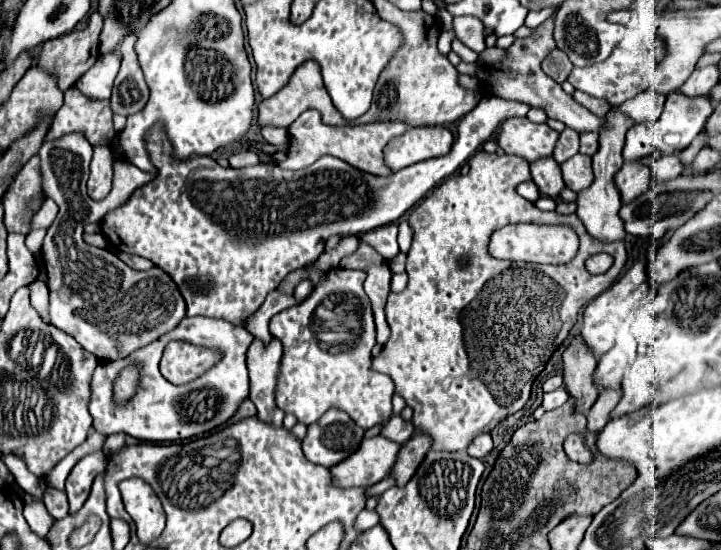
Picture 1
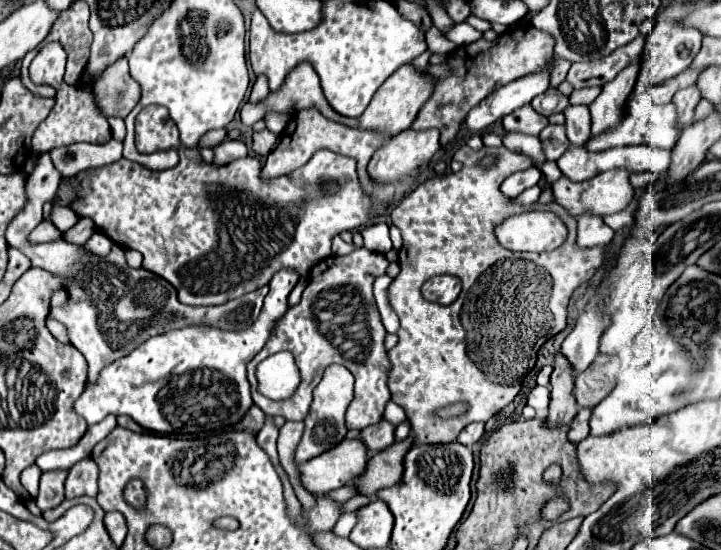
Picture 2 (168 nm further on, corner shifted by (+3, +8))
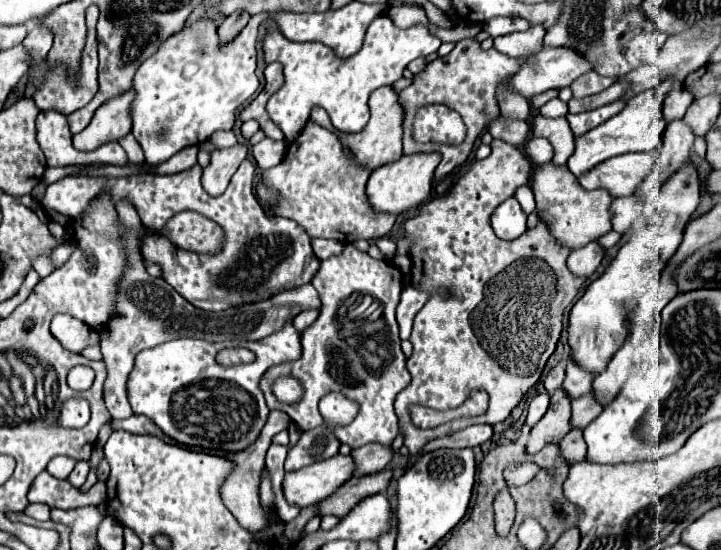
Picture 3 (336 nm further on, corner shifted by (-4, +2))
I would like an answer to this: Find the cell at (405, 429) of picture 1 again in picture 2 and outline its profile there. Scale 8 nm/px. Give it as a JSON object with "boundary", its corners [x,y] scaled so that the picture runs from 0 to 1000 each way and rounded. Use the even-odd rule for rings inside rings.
{"boundary":[[[530,760],[524,771],[505,778],[499,789],[499,800],[516,822],[533,818],[535,811],[541,811],[546,804],[546,771],[541,771],[535,760]]]}

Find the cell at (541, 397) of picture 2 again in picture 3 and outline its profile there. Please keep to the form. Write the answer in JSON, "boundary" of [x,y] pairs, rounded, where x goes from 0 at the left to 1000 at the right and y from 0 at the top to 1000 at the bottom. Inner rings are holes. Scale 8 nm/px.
{"boundary":[[[748,716],[748,720],[734,735],[734,753],[731,753],[728,771],[731,771],[731,775],[742,775],[742,771],[750,764],[750,756],[756,753],[759,742],[761,742],[761,720],[759,720],[759,716]]]}

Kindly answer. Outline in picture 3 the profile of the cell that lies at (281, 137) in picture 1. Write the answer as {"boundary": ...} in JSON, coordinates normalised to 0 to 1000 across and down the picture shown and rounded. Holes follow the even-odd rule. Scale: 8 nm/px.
{"boundary":[[[365,251],[359,262],[351,265],[348,280],[362,309],[373,309],[384,302],[390,287],[395,287],[395,273],[398,273],[398,258],[381,258],[381,255]]]}

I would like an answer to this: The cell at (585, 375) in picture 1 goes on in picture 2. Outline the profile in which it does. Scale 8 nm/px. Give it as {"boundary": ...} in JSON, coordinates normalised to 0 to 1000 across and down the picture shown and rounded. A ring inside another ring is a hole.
{"boundary":[[[777,640],[771,644],[768,676],[763,687],[763,749],[757,767],[763,775],[779,775],[791,771],[796,756],[802,753],[802,735],[796,727],[796,665],[785,658],[785,647]]]}

